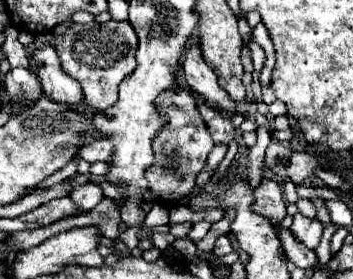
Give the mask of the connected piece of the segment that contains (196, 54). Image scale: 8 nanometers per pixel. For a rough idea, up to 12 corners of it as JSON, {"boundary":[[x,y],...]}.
{"boundary":[[198,42],[186,50],[186,82],[206,102],[234,112]]}

